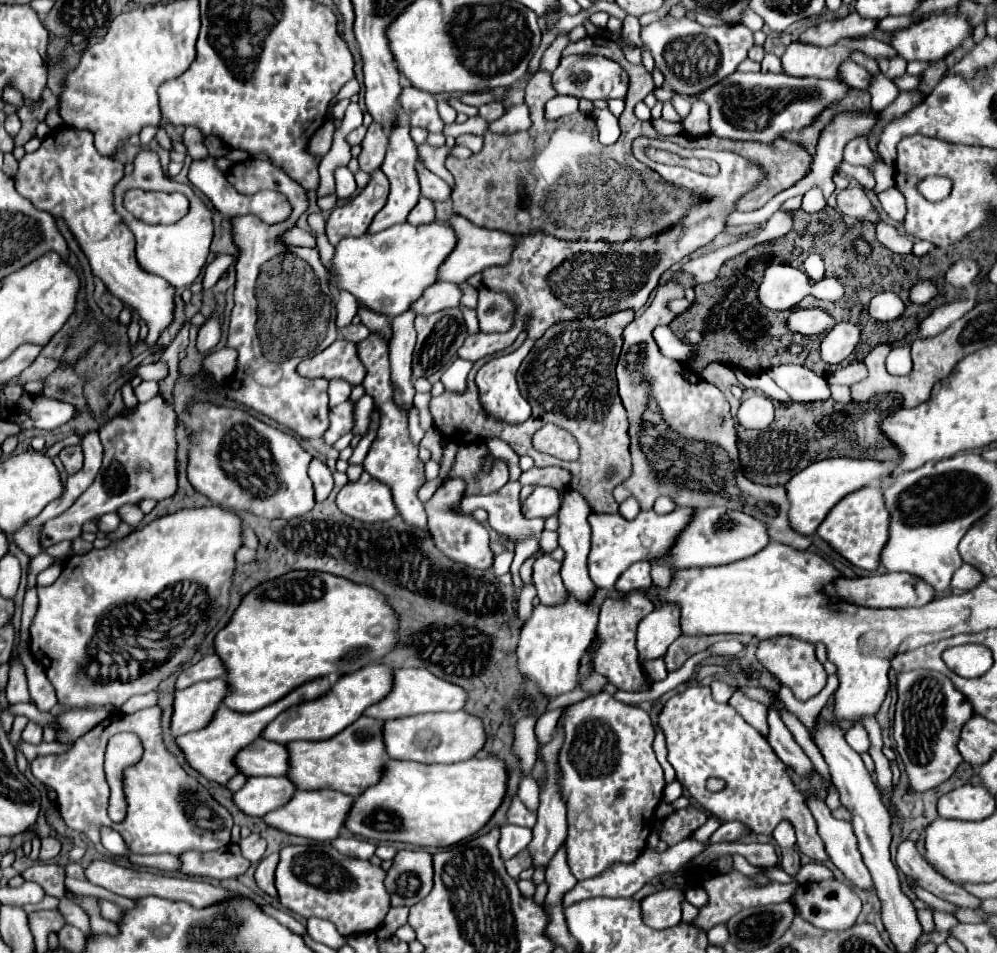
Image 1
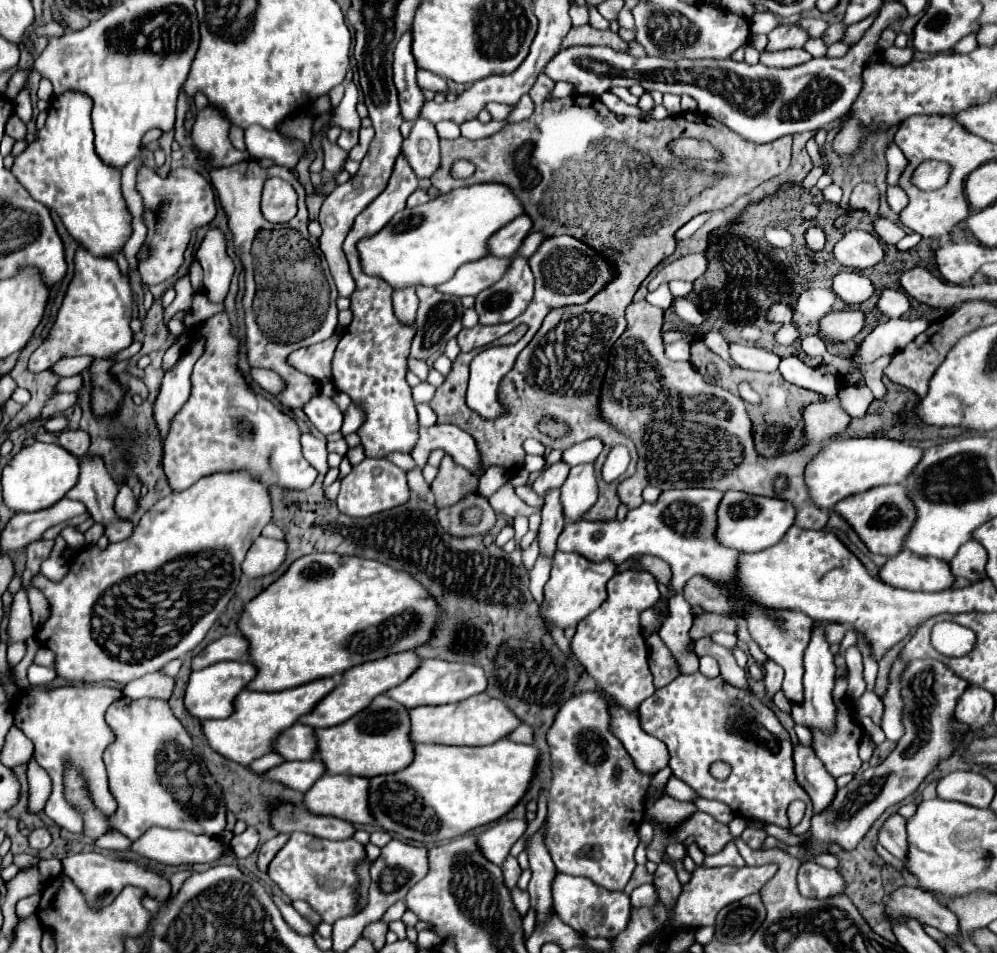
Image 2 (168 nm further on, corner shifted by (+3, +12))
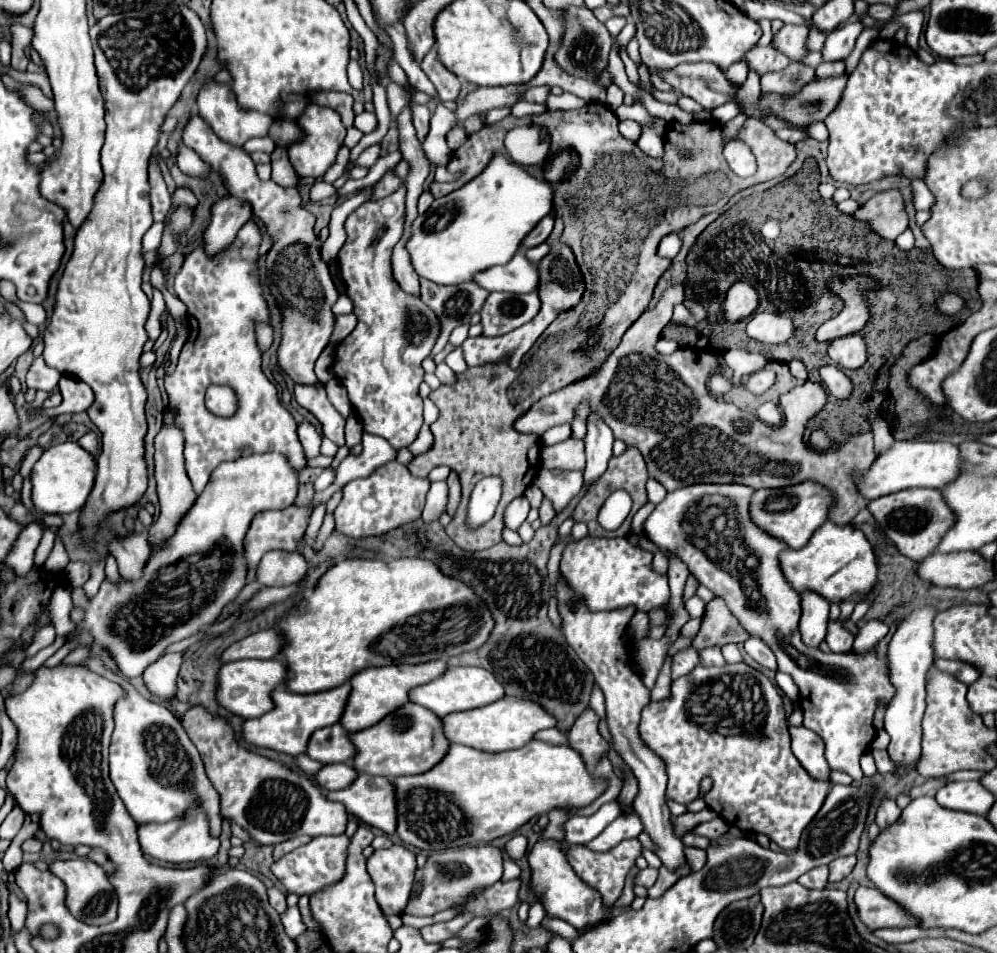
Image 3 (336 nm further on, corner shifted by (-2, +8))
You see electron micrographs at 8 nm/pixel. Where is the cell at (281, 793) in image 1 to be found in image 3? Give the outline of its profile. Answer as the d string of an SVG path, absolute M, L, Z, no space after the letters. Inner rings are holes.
M327 764L325 768L319 770L319 774L315 774L317 782L325 790L343 790L351 786L357 776L359 774L357 770L353 770L351 764Z

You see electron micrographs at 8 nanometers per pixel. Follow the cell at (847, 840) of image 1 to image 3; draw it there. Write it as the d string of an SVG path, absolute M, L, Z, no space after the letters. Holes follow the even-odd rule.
M789 726L791 750L801 766L817 780L829 780L829 764L823 756L823 740L805 726Z

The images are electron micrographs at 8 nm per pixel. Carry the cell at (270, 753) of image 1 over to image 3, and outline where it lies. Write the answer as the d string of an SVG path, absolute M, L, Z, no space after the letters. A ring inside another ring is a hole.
M341 724L321 728L317 730L317 734L313 734L307 754L323 764L349 762L357 752L349 736L351 734Z

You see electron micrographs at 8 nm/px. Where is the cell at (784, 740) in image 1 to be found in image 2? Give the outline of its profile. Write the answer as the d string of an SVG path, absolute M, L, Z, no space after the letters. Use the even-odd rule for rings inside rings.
M766 662L766 676L764 676L764 688L766 688L766 698L772 698L780 686L782 686L782 678L784 678L784 670L780 670L780 666L776 666L774 662Z

